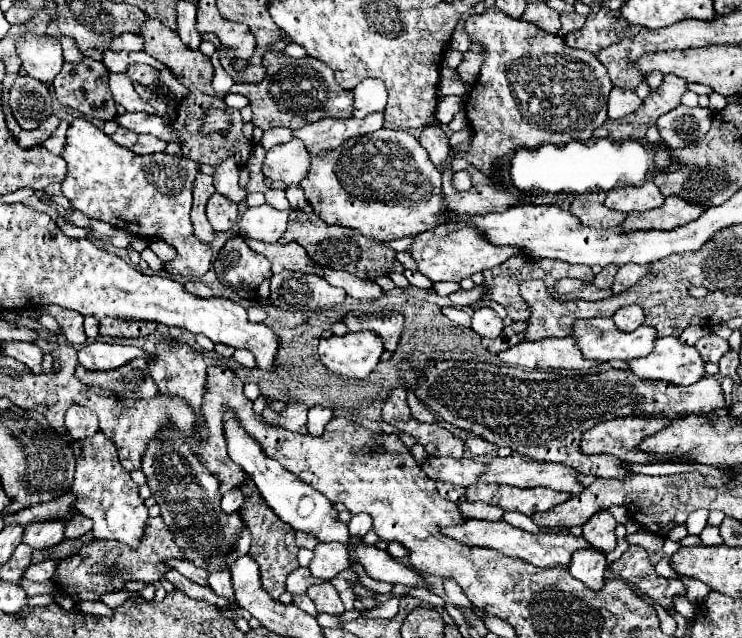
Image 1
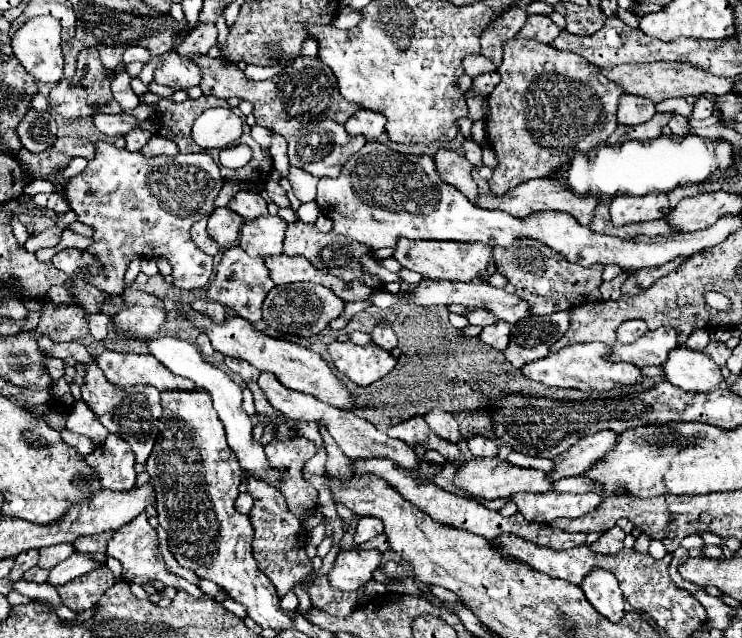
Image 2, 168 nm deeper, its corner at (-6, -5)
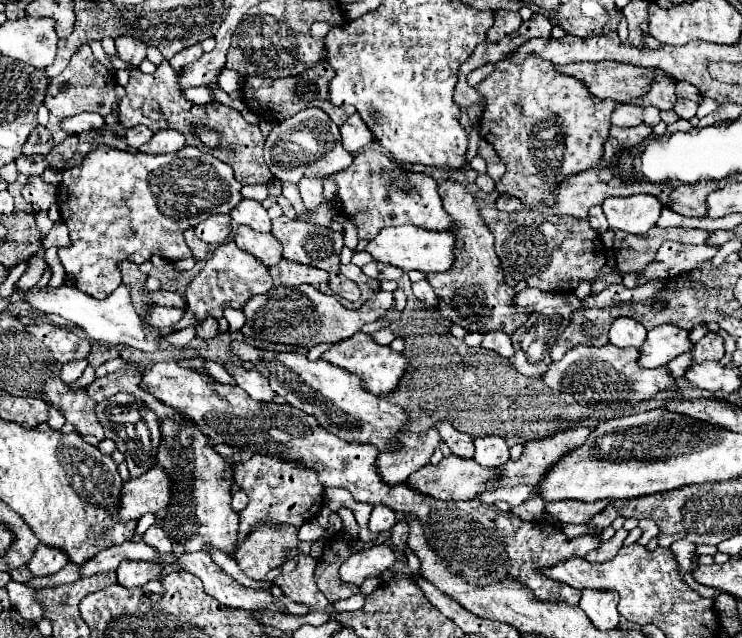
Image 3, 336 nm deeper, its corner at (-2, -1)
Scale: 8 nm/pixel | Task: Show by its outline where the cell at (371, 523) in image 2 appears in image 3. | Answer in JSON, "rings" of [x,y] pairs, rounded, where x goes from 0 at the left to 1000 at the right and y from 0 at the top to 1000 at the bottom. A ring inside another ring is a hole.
{"rings":[[[508,792],[500,804],[500,813],[497,813],[497,829],[503,835],[511,835],[511,832],[519,832],[519,829],[527,829],[535,817],[535,807],[532,801],[524,801],[524,795],[519,792]]]}

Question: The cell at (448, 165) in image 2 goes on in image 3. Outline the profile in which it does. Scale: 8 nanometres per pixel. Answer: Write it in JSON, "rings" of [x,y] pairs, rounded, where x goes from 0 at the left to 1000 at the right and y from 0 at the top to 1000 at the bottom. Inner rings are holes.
{"rings":[[[608,284],[592,290],[592,306],[597,312],[600,331],[605,331],[611,343],[611,356],[605,362],[616,368],[616,387],[611,390],[613,393],[611,418],[602,428],[586,428],[589,434],[575,434],[578,447],[592,466],[589,475],[592,491],[602,503],[627,513],[632,522],[678,519],[683,525],[691,525],[702,509],[708,509],[716,487],[689,484],[689,472],[697,462],[697,456],[681,444],[678,422],[666,390],[666,370],[651,350],[651,343],[646,340],[640,312],[629,303],[627,293]]]}

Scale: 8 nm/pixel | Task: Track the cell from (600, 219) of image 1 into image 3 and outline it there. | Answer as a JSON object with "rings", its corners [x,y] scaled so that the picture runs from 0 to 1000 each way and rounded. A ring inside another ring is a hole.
{"rings":[[[880,356],[869,371],[829,362],[826,393],[830,418],[837,428],[864,428],[875,412],[880,412],[885,390],[891,387],[894,378],[947,384],[953,371],[956,365],[950,359],[920,359],[920,356],[904,356],[904,359]]]}

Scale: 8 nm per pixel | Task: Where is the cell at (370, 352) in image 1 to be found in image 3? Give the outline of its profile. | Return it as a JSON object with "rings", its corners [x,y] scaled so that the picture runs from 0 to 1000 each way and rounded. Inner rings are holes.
{"rings":[[[484,519],[473,531],[465,531],[465,534],[451,538],[443,550],[438,550],[433,556],[433,563],[435,566],[443,566],[451,575],[460,575],[460,578],[481,588],[487,597],[492,597],[492,607],[503,619],[522,619],[522,616],[532,613],[535,603],[538,603],[538,597],[540,597],[540,591],[546,588],[546,582],[551,575],[549,563],[540,553],[532,553],[527,544],[508,541],[503,534],[503,528],[497,522],[489,522],[489,519]]]}

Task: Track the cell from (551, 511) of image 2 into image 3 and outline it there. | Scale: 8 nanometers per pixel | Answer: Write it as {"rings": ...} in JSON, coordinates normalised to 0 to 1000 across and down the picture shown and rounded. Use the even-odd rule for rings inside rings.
{"rings":[[[751,785],[737,788],[737,804],[743,804],[756,820],[791,820],[799,813],[799,807],[810,804],[821,785],[805,785],[805,788],[783,788],[783,785]]]}

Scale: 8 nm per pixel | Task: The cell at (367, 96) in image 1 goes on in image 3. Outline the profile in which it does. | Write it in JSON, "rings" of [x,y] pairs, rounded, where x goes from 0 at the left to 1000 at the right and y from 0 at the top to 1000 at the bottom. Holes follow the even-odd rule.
{"rings":[[[484,177],[473,180],[465,190],[465,196],[460,196],[460,224],[465,237],[470,237],[473,243],[481,243],[500,221],[503,221],[503,212],[497,199],[489,193],[489,187],[484,183]]]}

